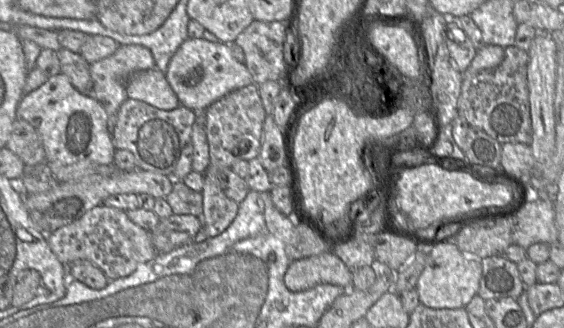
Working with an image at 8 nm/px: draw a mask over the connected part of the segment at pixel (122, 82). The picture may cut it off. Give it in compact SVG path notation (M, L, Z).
M134 44L120 45L112 55L90 64L89 72L93 86L88 95L97 100L104 108L107 114L108 130L111 136L115 126L117 112L121 104L128 99L126 83L129 77L137 71L152 68L156 67L151 51L146 47Z

